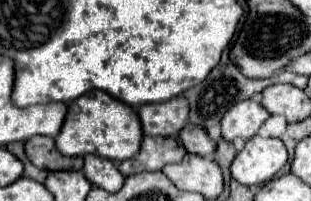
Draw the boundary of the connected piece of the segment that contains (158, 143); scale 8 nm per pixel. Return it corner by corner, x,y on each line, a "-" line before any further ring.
143,137
139,153
119,163
119,171
125,177
143,171
161,171
169,163
179,163
185,153
185,147
173,137

